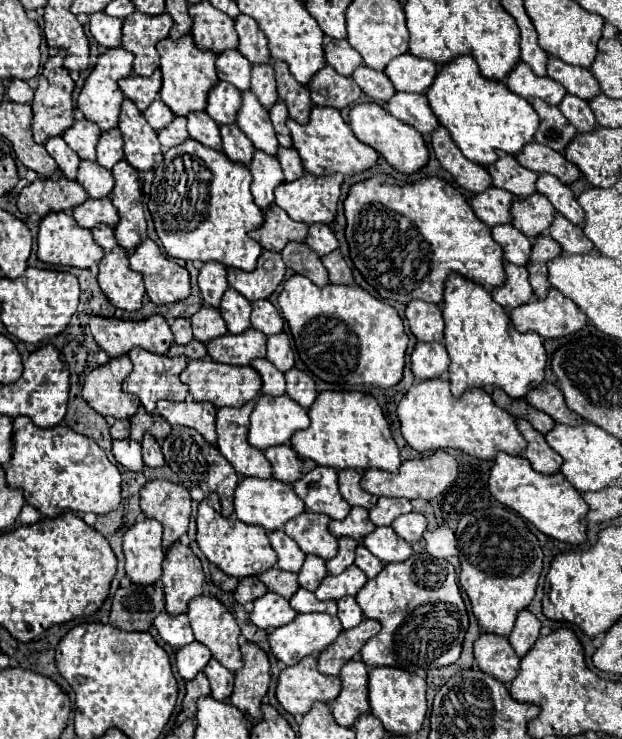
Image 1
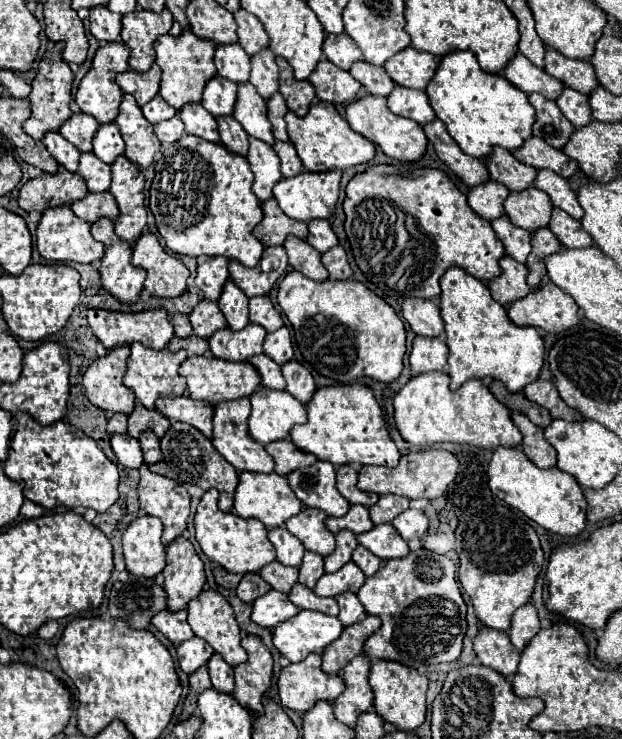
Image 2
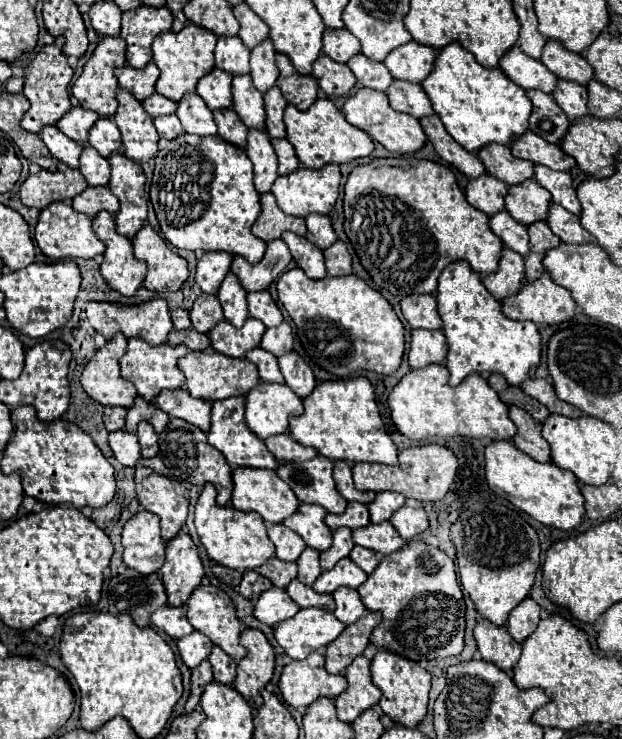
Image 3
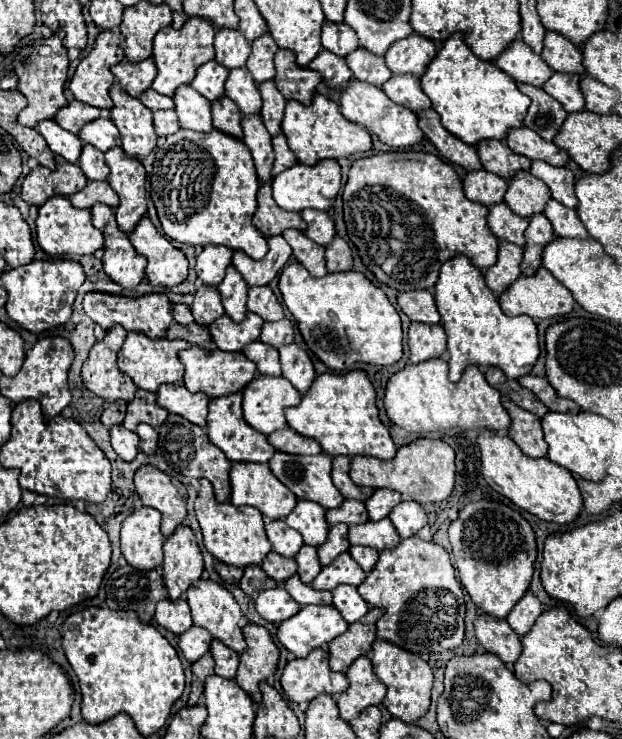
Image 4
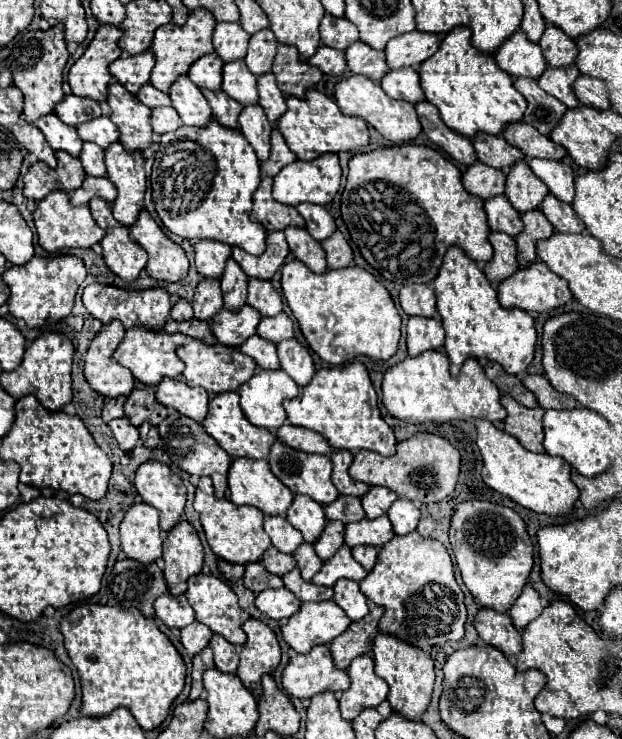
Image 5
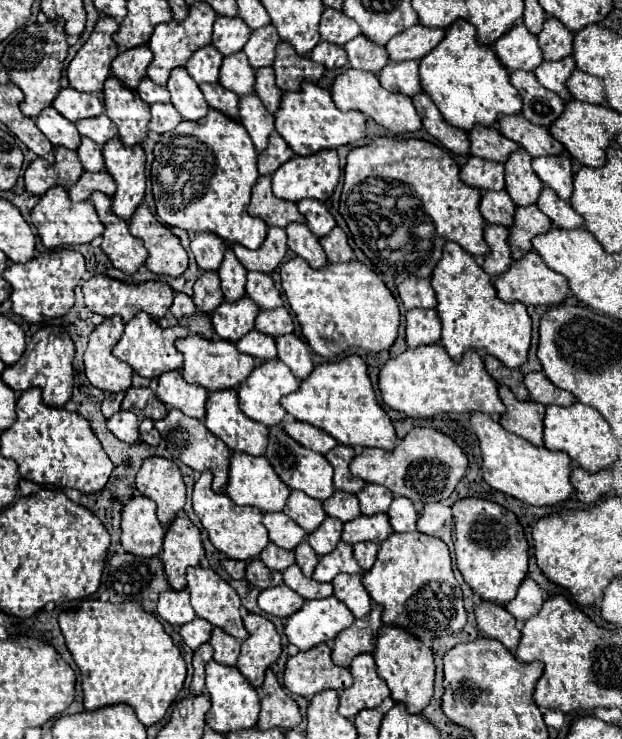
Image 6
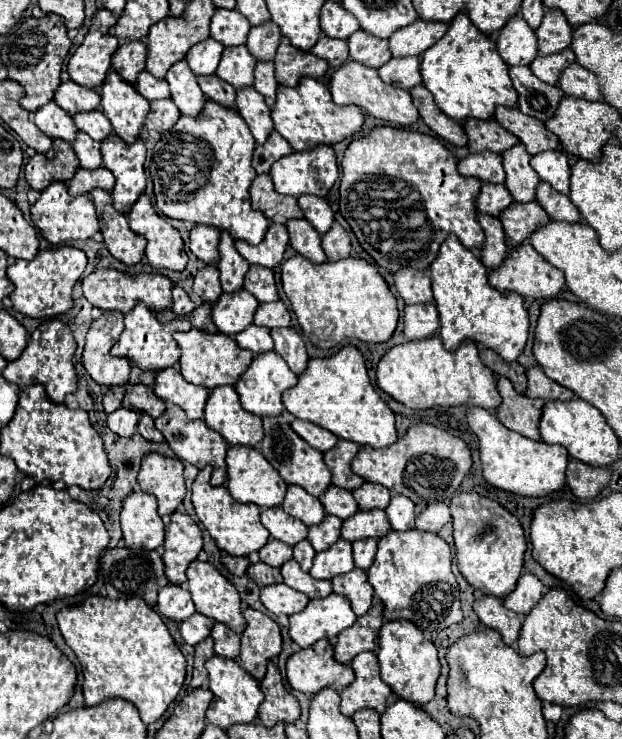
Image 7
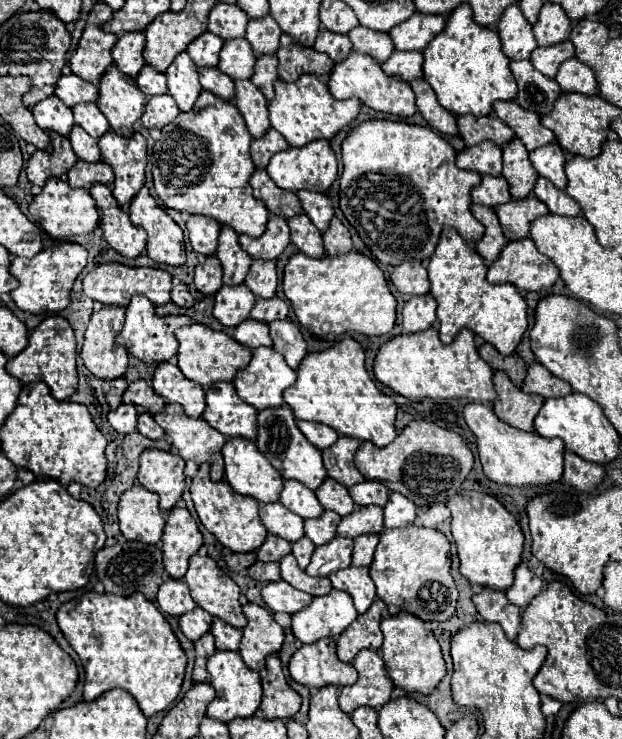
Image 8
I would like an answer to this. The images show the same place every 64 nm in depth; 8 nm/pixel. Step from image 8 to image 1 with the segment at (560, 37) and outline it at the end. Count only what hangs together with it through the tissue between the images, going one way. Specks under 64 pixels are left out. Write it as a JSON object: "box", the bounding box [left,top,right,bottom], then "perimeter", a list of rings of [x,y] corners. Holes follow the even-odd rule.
{"box":[548,58,602,102],"perimeter":[[[548,58],[548,76],[556,82],[560,82],[568,94],[572,96],[580,96],[582,100],[590,102],[594,96],[598,96],[602,90],[600,90],[600,84],[596,84],[596,78],[592,76],[592,72],[586,68],[580,68],[580,66],[570,66],[570,64],[564,64],[562,60],[558,58]]]}

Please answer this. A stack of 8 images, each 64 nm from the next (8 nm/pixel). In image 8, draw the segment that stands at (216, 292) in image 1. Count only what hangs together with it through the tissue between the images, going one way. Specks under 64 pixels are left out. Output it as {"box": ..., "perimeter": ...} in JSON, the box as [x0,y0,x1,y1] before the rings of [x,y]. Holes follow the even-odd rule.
{"box":[186,216,220,256],"perimeter":[[[188,216],[186,228],[190,232],[190,244],[196,254],[202,256],[216,254],[218,234],[220,234],[220,224],[216,220],[210,220],[206,216]]]}

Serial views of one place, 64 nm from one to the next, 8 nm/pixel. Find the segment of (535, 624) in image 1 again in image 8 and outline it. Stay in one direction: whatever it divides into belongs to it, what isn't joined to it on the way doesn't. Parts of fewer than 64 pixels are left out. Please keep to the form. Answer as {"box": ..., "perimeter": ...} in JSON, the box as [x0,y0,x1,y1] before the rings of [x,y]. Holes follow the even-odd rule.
{"box":[506,564,544,610],"perimeter":[[[520,564],[516,568],[514,584],[506,590],[506,596],[514,606],[524,610],[530,604],[530,600],[534,600],[534,596],[540,594],[542,588],[544,588],[544,582],[532,570],[528,570],[526,564]]]}

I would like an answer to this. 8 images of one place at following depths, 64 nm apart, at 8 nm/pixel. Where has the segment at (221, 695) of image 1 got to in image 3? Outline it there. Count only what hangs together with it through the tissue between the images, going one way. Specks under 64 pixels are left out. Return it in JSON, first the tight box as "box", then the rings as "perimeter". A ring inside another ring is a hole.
{"box":[210,646,236,684],"perimeter":[[[214,646],[212,654],[210,654],[210,664],[212,664],[212,672],[214,672],[214,680],[220,684],[232,684],[234,676],[236,676],[236,662],[222,652],[218,646]]]}

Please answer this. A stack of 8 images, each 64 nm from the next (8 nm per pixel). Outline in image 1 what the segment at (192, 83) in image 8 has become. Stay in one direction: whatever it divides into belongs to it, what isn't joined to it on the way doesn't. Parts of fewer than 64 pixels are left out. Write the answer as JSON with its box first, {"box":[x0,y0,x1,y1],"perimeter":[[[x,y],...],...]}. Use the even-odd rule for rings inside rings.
{"box":[188,112,222,150],"perimeter":[[[192,112],[192,114],[188,114],[188,134],[190,134],[192,140],[200,142],[206,148],[222,150],[218,124],[206,112]]]}

